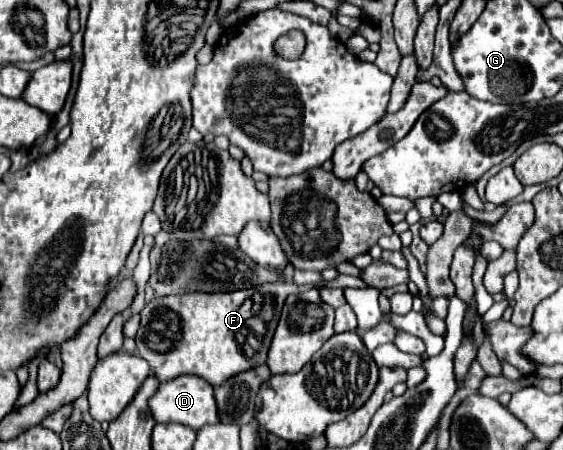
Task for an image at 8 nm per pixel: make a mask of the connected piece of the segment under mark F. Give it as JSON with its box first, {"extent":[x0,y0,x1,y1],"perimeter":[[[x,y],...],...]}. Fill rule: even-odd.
{"extent":[137,283,301,387],"perimeter":[[[265,283],[259,287],[249,287],[231,293],[187,293],[187,295],[167,295],[155,297],[141,311],[143,321],[137,331],[137,353],[147,359],[151,371],[157,379],[171,381],[179,375],[197,375],[209,381],[213,387],[231,379],[231,375],[239,375],[239,371],[247,371],[251,367],[263,365],[267,361],[267,351],[271,347],[271,339],[275,327],[279,323],[281,307],[289,293],[301,291],[295,283]]]}

